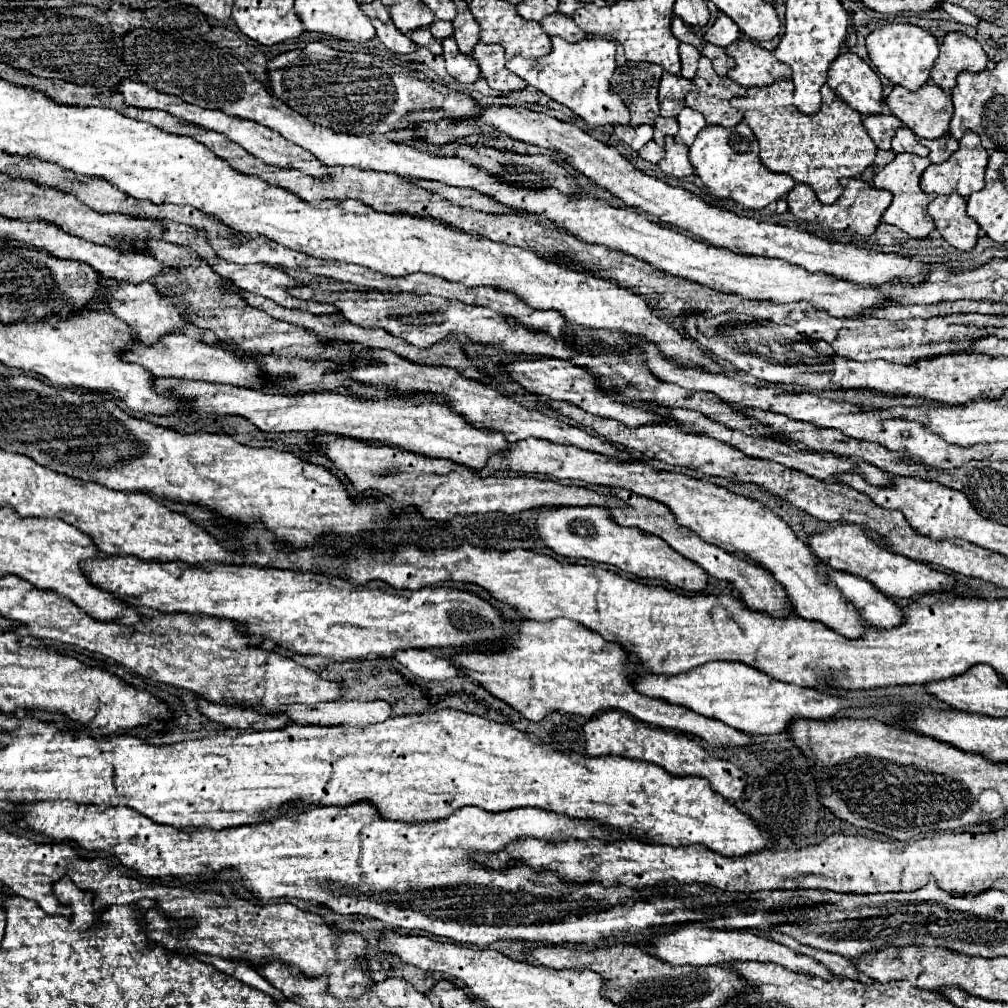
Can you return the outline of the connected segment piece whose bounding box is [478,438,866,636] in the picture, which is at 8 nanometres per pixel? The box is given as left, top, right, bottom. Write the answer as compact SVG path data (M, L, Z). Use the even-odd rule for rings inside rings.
M526 438L514 444L510 456L506 460L490 460L490 468L486 472L478 472L480 476L494 474L496 470L514 470L526 474L546 474L558 480L578 478L592 486L608 486L608 488L626 488L640 496L658 500L674 512L678 524L692 528L698 536L702 536L710 544L718 544L726 552L744 554L758 562L762 568L774 574L774 578L786 588L788 598L796 612L806 620L818 620L826 626L834 628L842 636L858 636L866 622L842 600L842 594L834 584L826 584L822 576L816 574L816 560L808 546L798 540L792 528L780 520L770 508L760 504L758 500L750 500L740 494L732 494L730 490L710 484L708 480L694 480L684 474L660 472L648 464L620 462L610 456L602 456L588 450L578 450L576 446L554 444L538 438Z

